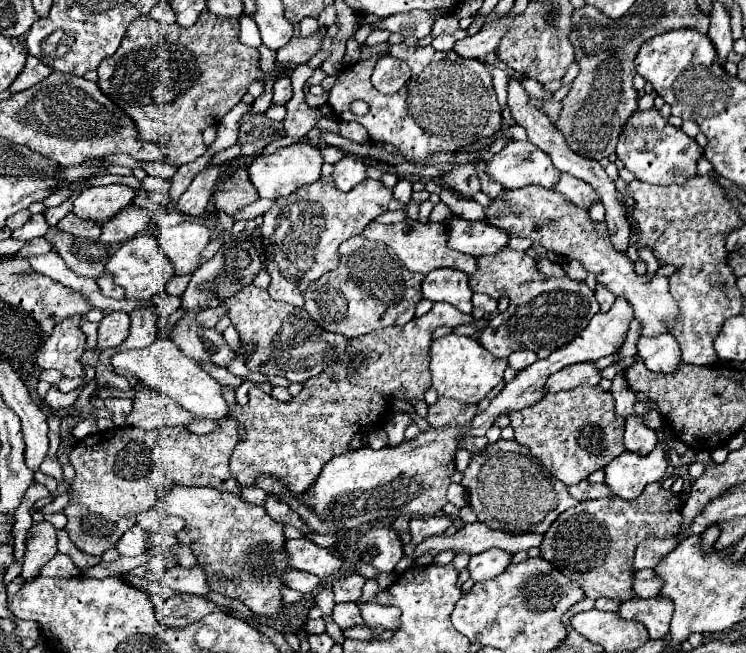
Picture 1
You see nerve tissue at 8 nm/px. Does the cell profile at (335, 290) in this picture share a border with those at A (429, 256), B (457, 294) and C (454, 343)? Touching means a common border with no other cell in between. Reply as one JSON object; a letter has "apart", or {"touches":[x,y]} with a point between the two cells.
{"A":{"touches":[395,254]},"B":{"touches":[420,287]},"C":"apart"}

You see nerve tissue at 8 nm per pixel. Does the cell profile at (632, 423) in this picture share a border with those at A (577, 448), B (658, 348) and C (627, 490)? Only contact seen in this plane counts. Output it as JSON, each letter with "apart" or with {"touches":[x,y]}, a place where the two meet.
{"A":{"touches":[624,435]},"B":"apart","C":{"touches":[642,454]}}

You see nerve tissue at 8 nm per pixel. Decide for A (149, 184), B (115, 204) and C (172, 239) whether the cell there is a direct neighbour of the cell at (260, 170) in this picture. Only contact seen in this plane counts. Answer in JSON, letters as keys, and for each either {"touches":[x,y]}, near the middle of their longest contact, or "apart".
{"A":"apart","B":"apart","C":"apart"}

